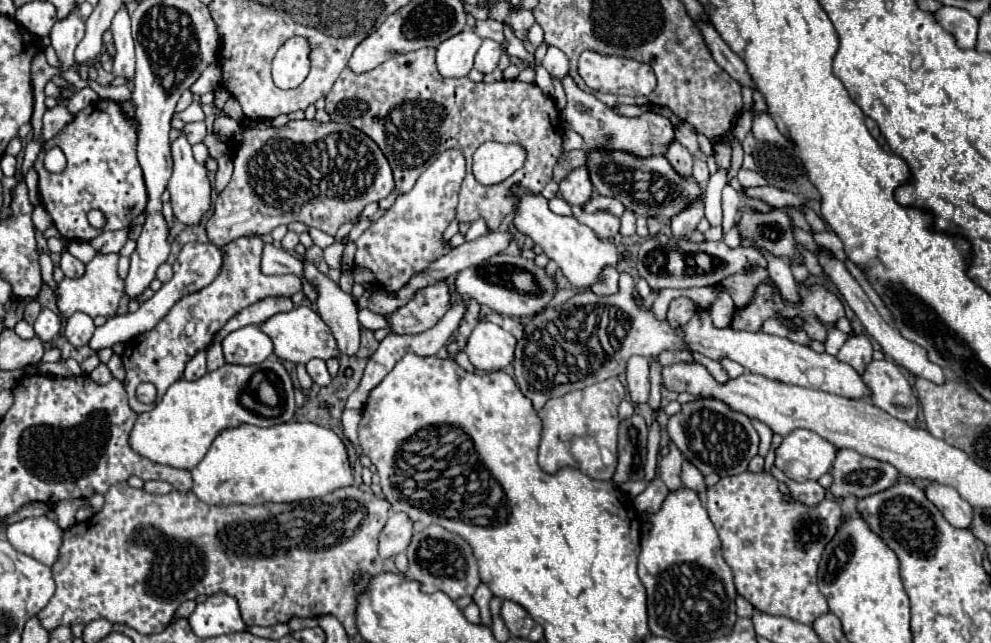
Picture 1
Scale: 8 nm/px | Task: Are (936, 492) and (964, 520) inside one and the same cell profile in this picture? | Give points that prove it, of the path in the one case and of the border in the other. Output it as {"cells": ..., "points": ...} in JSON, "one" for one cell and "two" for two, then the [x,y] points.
{"cells":"one","points":[[952,504]]}

